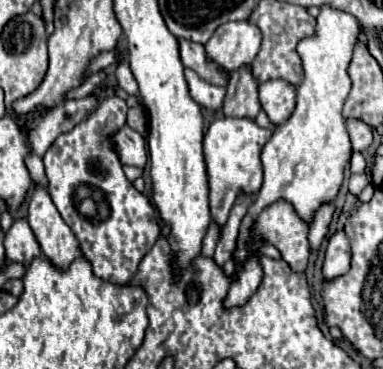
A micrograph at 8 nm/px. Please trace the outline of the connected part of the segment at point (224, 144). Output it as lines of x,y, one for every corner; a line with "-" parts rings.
222,117
208,127
204,153
206,153
206,167
210,173
210,215
220,229
226,225
230,209
234,207
238,195
240,193
254,195
262,187
260,149
270,139
270,135
272,131
258,127
250,119

